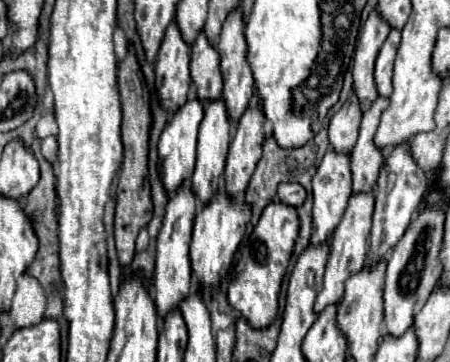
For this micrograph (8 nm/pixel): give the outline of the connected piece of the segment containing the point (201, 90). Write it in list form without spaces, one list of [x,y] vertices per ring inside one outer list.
[[[199,33],[199,37],[193,43],[189,71],[195,85],[193,91],[199,101],[205,103],[205,101],[221,99],[223,79],[219,71],[219,55],[215,47],[207,41],[205,33]]]

